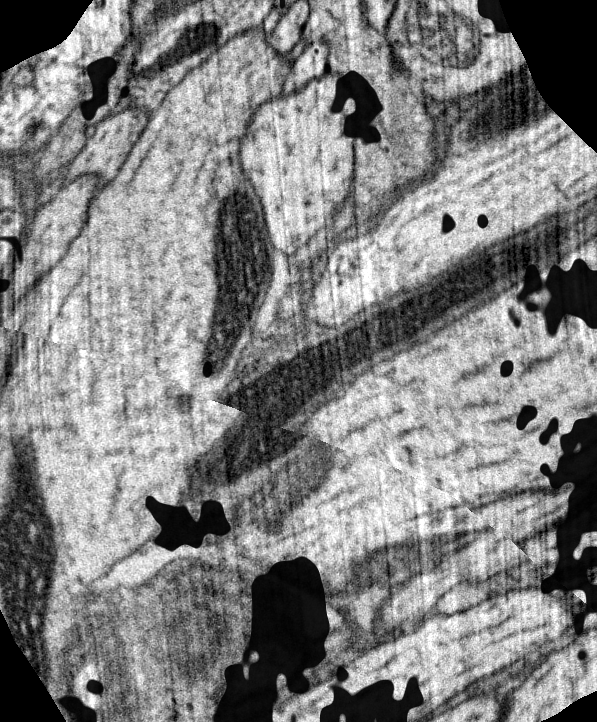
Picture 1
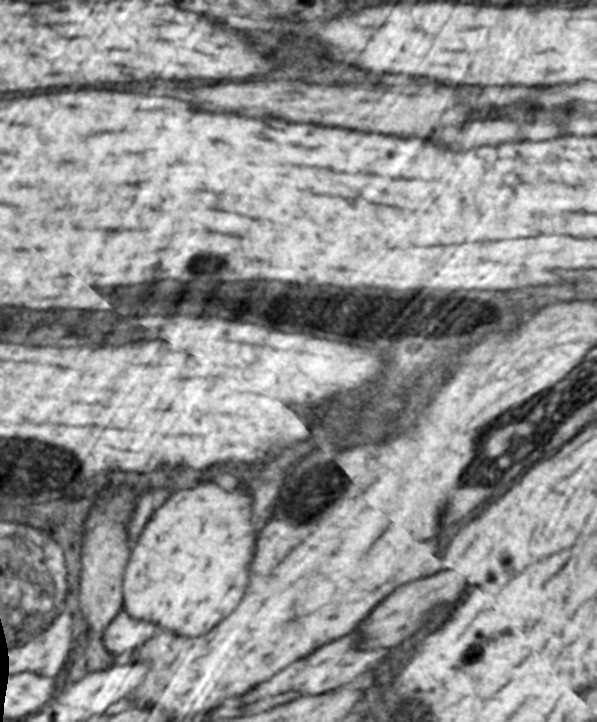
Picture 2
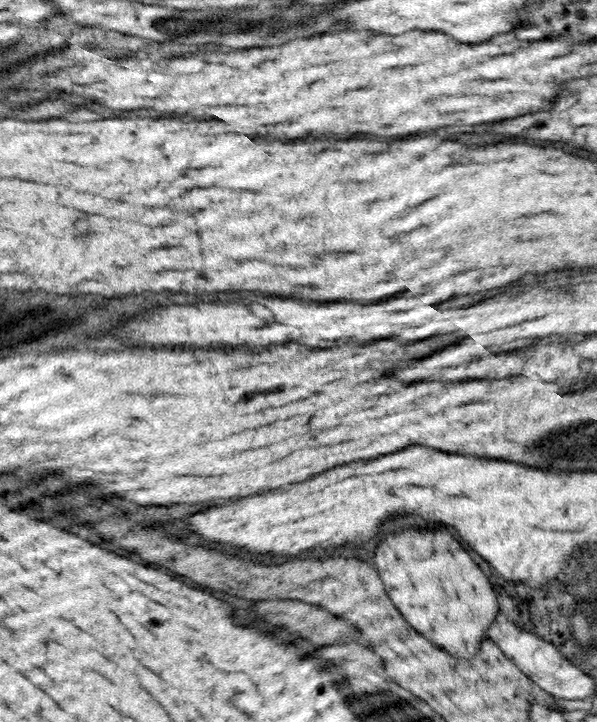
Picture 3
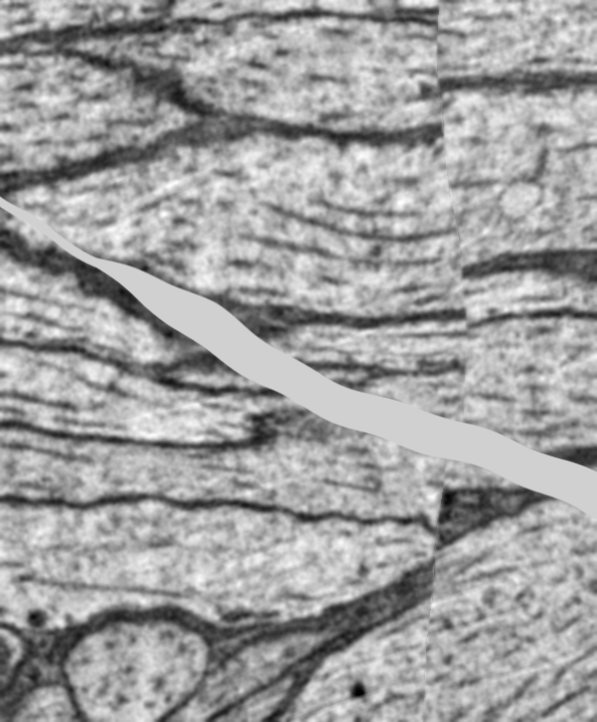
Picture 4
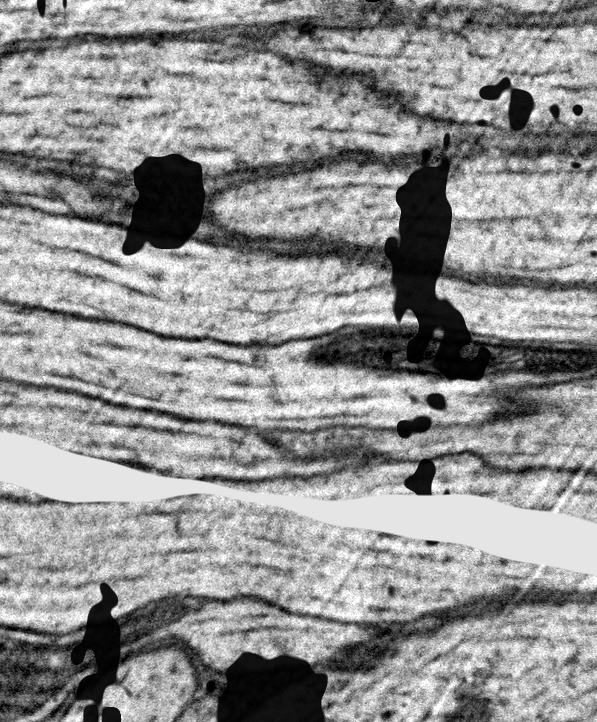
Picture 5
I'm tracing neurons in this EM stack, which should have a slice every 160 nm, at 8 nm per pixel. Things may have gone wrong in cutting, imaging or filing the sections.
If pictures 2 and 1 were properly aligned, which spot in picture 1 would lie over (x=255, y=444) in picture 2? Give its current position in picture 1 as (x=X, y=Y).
(x=298, y=260)

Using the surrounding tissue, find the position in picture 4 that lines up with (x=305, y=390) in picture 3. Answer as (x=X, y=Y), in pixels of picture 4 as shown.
(x=272, y=431)

